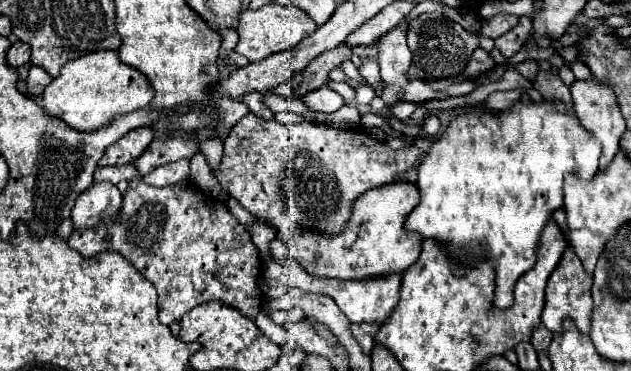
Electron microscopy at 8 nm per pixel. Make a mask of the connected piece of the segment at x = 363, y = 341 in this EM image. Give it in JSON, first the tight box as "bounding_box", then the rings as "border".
{"bounding_box":[350,323,380,355],"border":[[[362,323],[362,325],[354,325],[354,327],[350,327],[350,331],[352,331],[354,339],[358,341],[358,345],[362,347],[364,355],[370,355],[370,353],[372,353],[372,347],[374,347],[374,337],[376,337],[378,329],[380,329],[380,327],[378,327],[376,323],[374,323],[374,325]]]}

